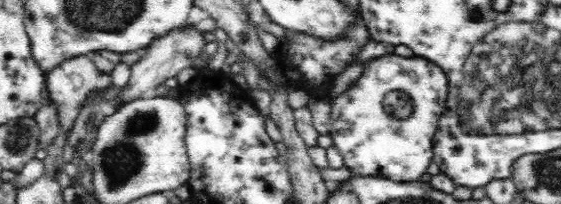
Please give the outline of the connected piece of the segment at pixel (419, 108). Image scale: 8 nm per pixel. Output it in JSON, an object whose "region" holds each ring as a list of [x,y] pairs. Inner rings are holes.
{"region":[[[384,54],[367,62],[362,75],[347,90],[338,94],[331,105],[330,133],[333,145],[343,157],[352,176],[373,175],[398,182],[419,181],[428,172],[434,157],[434,133],[448,97],[448,77],[442,67],[425,57],[401,57]]]}

